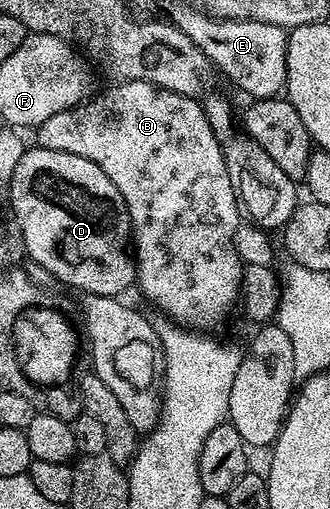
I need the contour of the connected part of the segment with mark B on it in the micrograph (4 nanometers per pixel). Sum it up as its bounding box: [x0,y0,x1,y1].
[35,80,243,330]

